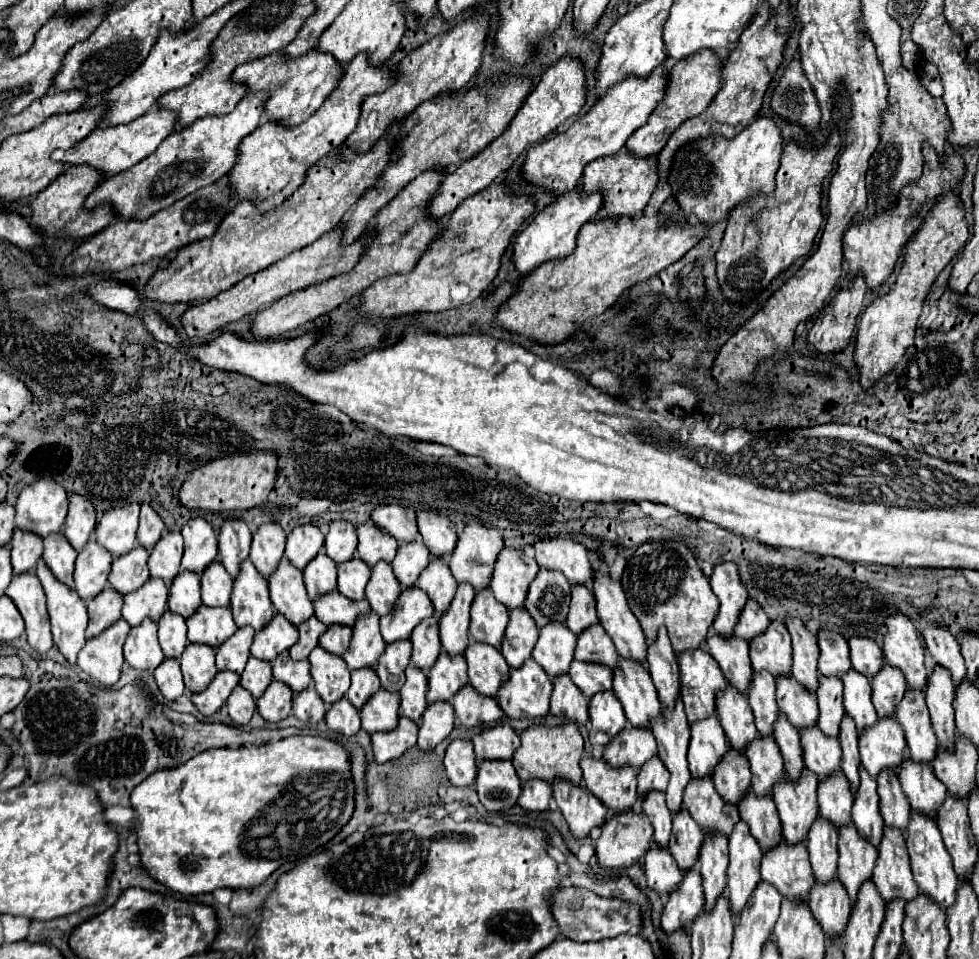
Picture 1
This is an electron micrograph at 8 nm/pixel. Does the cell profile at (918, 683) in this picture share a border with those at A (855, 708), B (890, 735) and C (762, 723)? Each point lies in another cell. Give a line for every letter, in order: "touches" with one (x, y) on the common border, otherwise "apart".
A: apart
B: apart
C: apart

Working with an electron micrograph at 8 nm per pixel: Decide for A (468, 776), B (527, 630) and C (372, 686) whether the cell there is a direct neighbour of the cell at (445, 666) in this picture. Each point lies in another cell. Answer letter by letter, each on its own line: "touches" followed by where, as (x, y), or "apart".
A: apart
B: apart
C: apart

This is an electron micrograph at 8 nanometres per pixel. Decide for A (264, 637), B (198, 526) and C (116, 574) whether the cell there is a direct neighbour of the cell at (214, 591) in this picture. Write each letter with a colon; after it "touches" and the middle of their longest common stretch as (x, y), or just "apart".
A: apart
B: touches (207, 566)
C: apart

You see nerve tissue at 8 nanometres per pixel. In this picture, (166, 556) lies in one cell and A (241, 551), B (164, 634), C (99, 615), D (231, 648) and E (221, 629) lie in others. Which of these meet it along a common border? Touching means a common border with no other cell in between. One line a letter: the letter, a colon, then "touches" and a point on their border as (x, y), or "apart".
A: apart
B: apart
C: apart
D: apart
E: apart

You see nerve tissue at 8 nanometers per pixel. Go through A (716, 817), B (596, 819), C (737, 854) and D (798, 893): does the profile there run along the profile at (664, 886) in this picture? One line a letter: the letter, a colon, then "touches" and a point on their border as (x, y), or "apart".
A: apart
B: apart
C: apart
D: apart

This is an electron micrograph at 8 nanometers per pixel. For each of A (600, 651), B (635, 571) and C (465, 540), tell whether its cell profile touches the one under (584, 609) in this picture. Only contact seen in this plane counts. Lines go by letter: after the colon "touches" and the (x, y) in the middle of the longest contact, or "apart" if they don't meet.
A: touches (587, 628)
B: apart
C: apart

